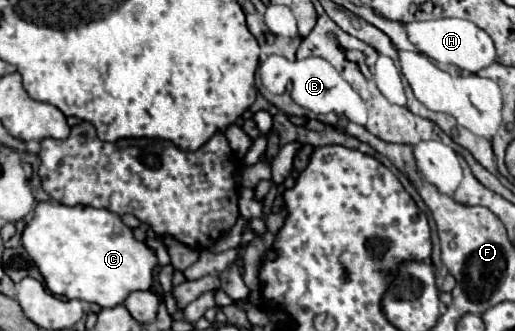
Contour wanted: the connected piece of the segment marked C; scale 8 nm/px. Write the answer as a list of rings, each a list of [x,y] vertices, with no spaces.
[[[55,200],[39,202],[33,210],[33,218],[27,222],[21,232],[21,246],[27,250],[29,258],[39,268],[45,278],[45,286],[51,294],[77,298],[85,302],[95,302],[101,308],[113,308],[135,290],[149,290],[153,284],[153,268],[157,266],[157,258],[147,244],[137,242],[129,226],[121,222],[117,214],[109,210],[99,210],[93,206],[63,206]]]

